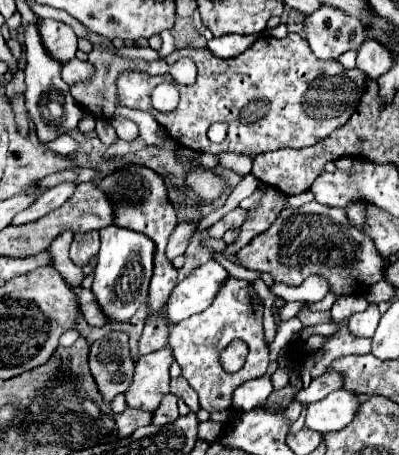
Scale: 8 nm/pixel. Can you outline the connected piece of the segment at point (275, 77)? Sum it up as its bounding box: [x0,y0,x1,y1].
[117,32,369,156]

